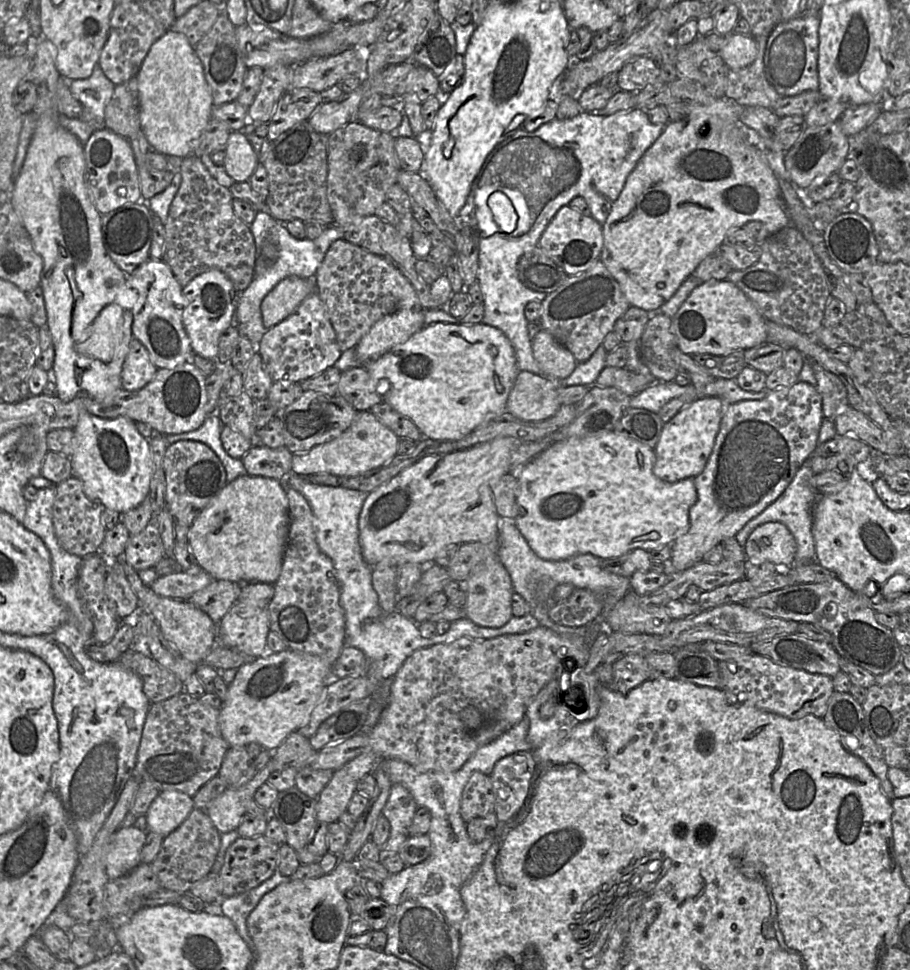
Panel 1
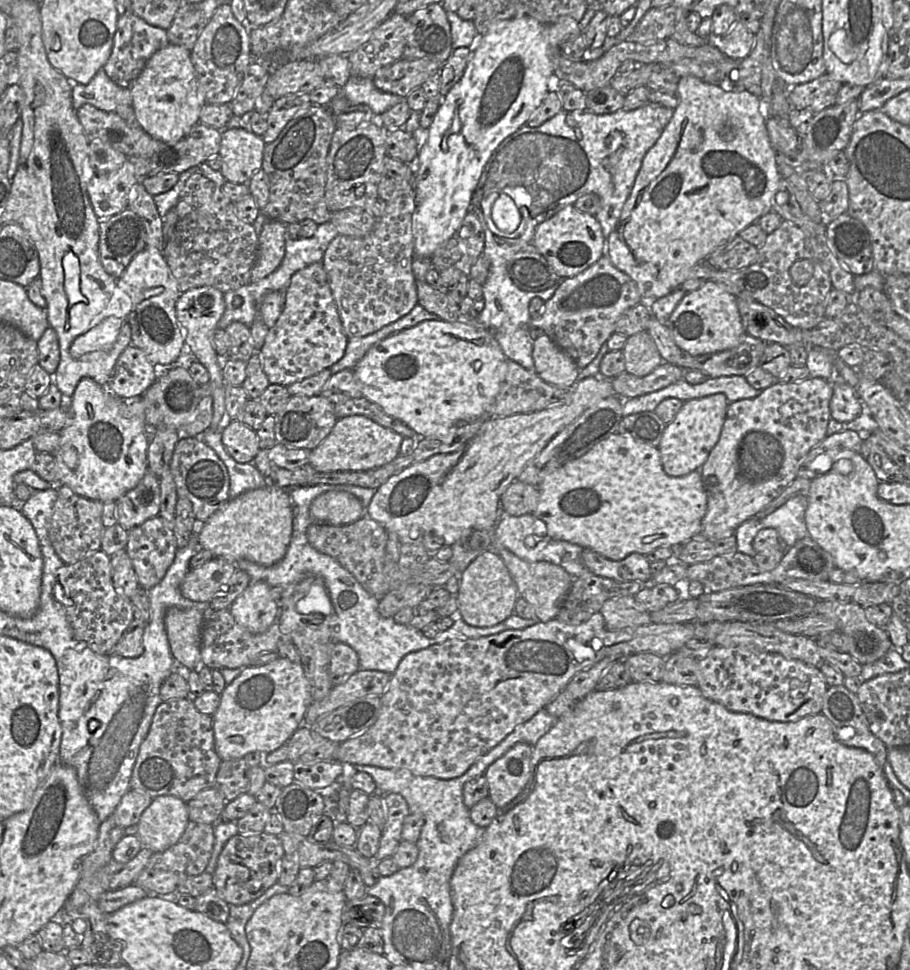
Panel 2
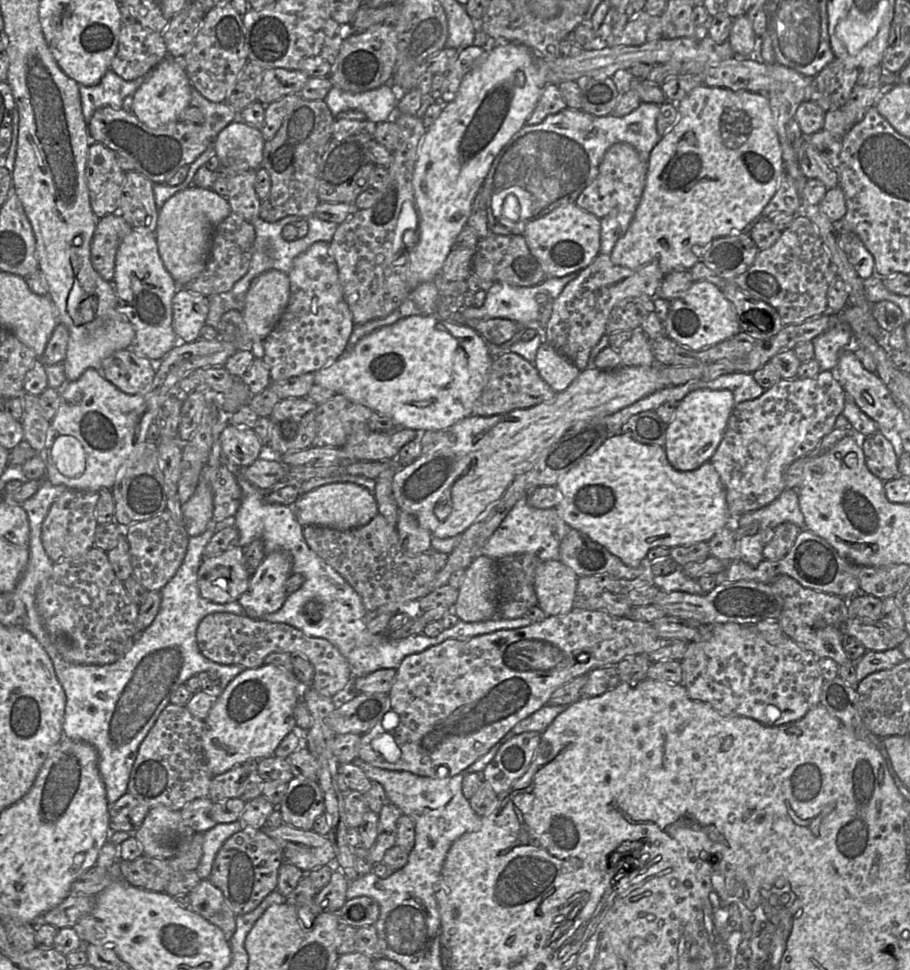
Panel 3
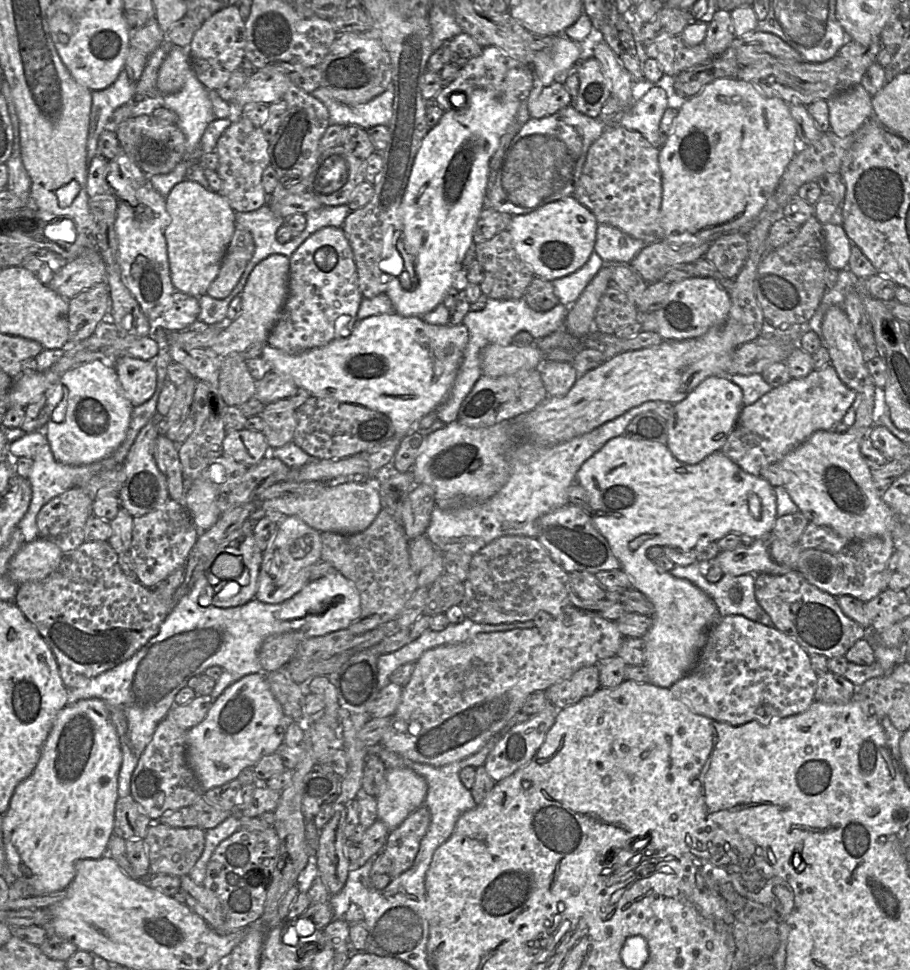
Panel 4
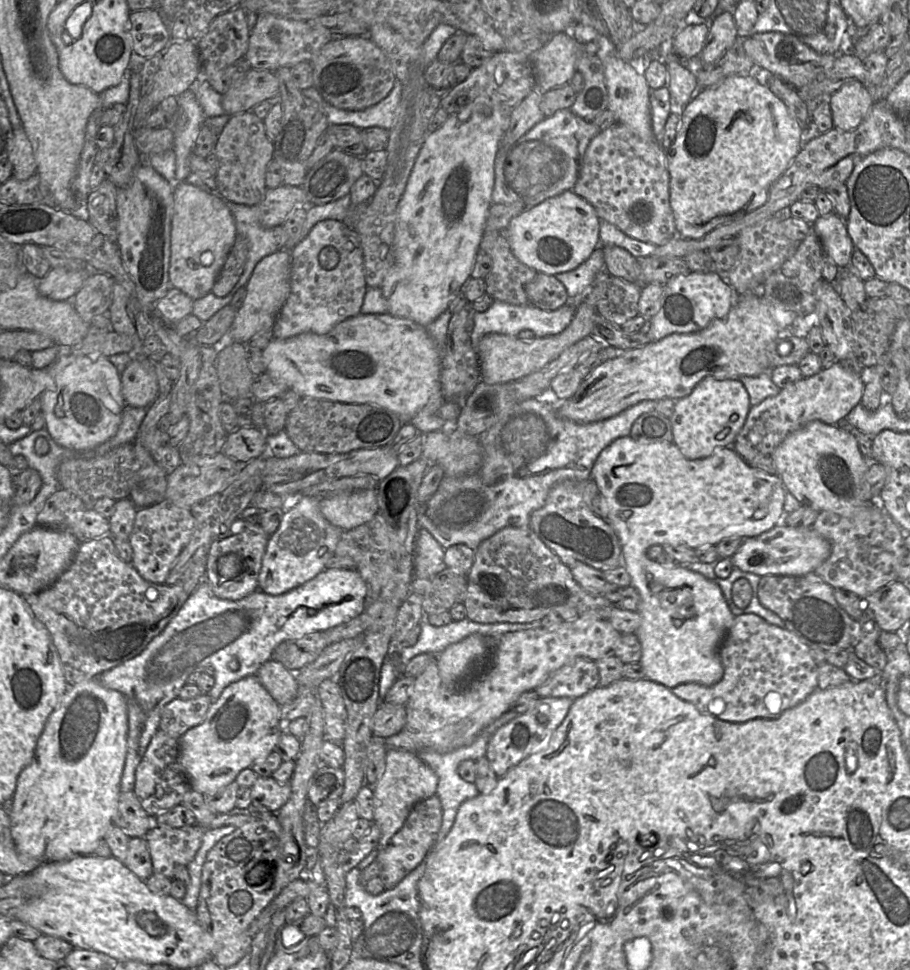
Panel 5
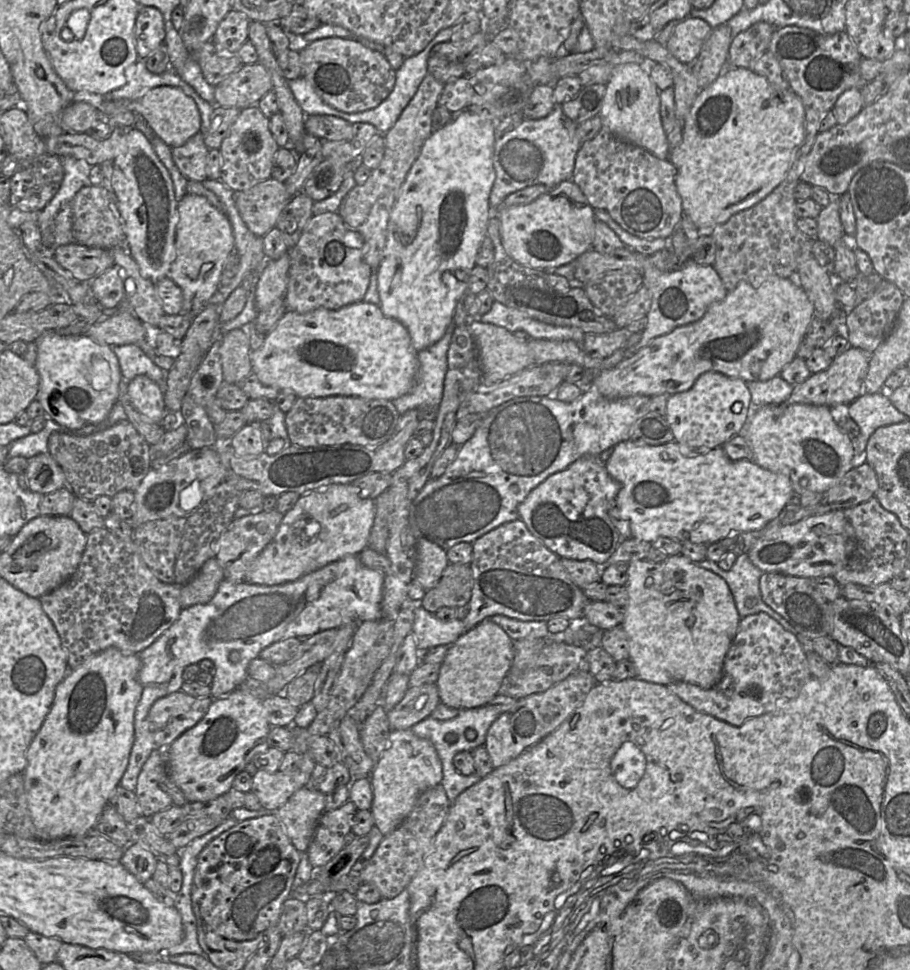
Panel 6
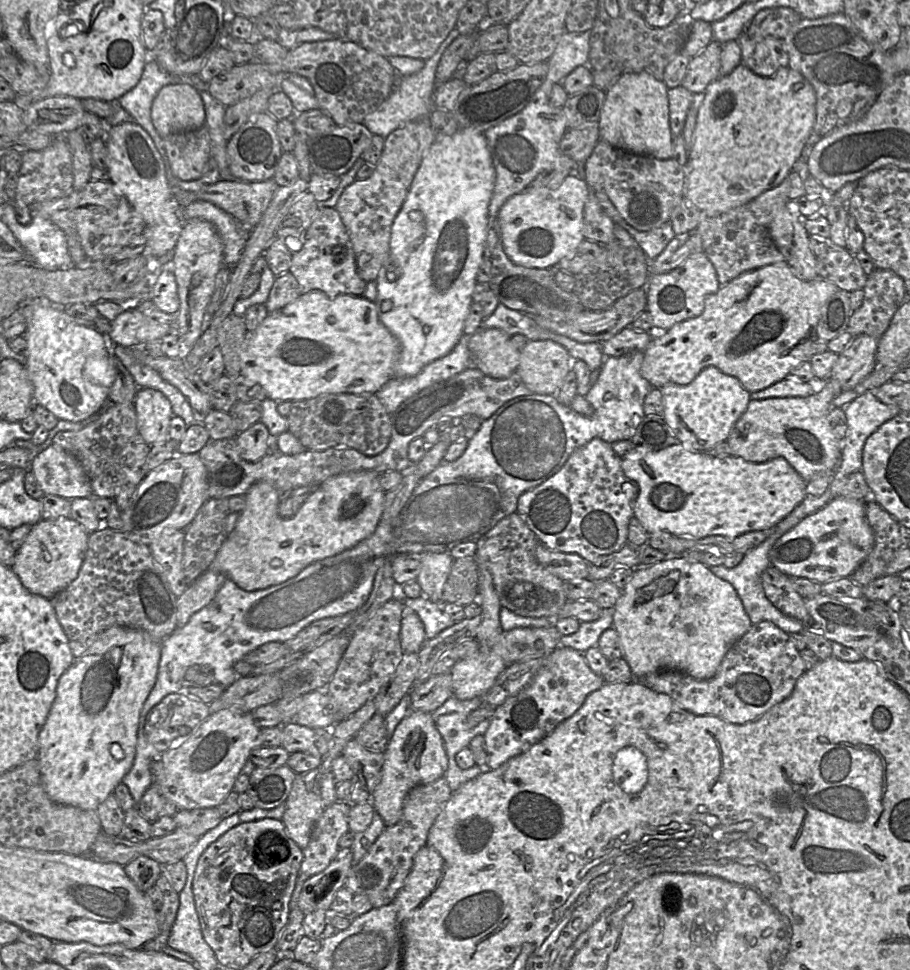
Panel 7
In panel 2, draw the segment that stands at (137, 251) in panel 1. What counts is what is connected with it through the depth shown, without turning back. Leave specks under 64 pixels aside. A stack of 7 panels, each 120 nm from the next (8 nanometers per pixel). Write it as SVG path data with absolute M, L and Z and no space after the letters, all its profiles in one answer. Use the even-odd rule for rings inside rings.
M131 209L99 222L99 257L105 271L118 279L133 257L144 250L146 231L141 218Z

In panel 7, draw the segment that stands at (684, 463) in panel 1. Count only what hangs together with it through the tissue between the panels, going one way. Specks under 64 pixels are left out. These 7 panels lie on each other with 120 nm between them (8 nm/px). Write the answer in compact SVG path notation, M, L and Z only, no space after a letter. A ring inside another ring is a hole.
M713 365L701 370L687 385L668 384L656 388L663 394L663 418L683 446L692 452L707 451L725 441L751 399L751 392L742 386L738 378Z

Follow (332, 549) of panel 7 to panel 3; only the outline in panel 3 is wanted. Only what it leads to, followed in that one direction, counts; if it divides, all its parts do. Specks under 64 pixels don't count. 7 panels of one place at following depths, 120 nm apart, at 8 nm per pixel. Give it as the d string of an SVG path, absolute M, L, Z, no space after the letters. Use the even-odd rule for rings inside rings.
M288 552L266 554L251 575L248 589L237 600L246 616L261 619L278 611L287 598L285 583L291 575L292 557Z

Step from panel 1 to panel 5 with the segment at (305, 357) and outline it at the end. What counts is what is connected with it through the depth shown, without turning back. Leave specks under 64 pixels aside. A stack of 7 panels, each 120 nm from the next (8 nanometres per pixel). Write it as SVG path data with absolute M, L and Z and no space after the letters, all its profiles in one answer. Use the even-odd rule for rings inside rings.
M319 221L291 251L290 292L274 323L273 339L285 340L308 332L328 333L338 323L360 313L366 291L363 250L357 232L343 221Z

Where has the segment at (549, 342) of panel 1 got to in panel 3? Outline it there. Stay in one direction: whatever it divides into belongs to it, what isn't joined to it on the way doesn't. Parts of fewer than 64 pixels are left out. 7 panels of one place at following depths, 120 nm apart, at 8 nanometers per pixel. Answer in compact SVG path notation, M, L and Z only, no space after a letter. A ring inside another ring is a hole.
M546 342L537 350L535 367L556 393L567 389L581 372L575 364Z

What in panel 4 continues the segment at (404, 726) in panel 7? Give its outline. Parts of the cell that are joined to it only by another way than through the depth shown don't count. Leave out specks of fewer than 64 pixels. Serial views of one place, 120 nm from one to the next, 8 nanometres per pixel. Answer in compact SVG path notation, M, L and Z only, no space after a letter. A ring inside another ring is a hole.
M386 770L382 792L376 798L378 818L391 831L424 804L426 795L425 779L413 770Z

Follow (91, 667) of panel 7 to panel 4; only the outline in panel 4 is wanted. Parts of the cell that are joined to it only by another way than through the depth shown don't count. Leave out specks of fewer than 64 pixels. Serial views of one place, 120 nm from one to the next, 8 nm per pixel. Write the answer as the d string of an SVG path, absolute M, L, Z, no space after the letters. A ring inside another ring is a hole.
M98 698L79 700L73 704L67 704L57 715L52 728L42 747L40 759L32 773L22 780L14 789L8 809L2 816L2 842L5 853L5 868L1 875L8 885L18 879L24 881L39 892L56 892L69 886L76 875L75 864L82 859L99 859L107 852L107 844L113 834L115 804L119 798L118 772L121 766L122 752L115 726L110 720L106 703Z

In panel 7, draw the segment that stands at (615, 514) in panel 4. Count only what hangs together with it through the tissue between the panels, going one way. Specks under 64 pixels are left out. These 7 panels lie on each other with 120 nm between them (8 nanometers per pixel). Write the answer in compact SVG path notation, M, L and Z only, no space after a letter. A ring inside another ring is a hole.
M682 442L661 450L632 448L622 457L624 474L637 482L638 495L634 502L634 517L648 534L663 530L672 535L692 535L703 538L721 535L729 539L775 526L789 515L807 495L806 481L783 457L762 463L747 461L738 456L711 456L692 452ZM668 554L668 558L646 568L635 568L630 580L622 590L622 594L614 606L613 628L617 631L621 645L623 659L628 663L634 680L641 679L648 674L662 670L676 670L695 679L707 680L712 678L729 649L750 629L752 623L746 613L743 603L735 588L726 580L715 576L708 566L701 562L689 562L680 557L681 554Z

